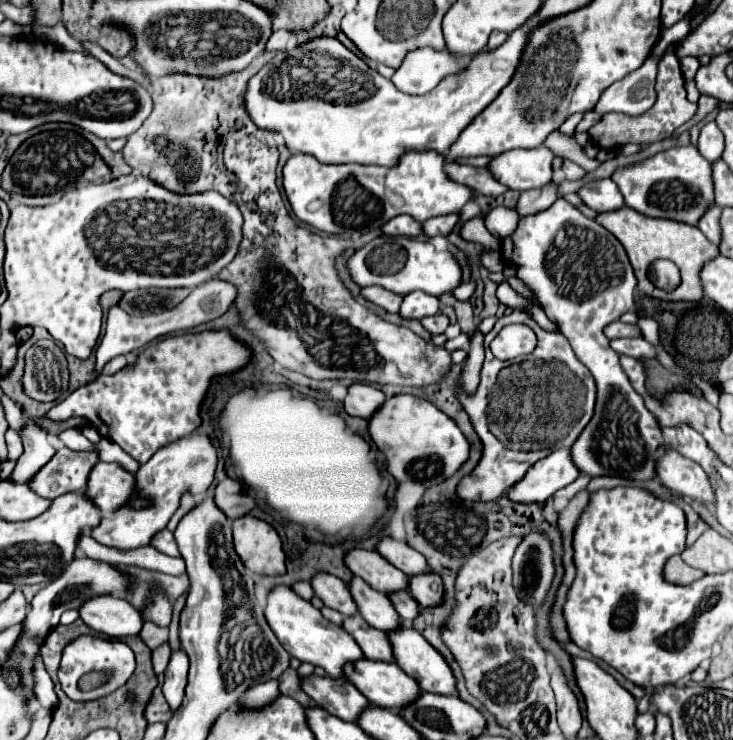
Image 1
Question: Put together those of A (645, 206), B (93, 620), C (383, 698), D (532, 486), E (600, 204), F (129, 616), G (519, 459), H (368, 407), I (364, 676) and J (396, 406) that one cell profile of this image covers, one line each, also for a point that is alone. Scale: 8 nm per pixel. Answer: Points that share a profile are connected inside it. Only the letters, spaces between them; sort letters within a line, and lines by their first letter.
A
B F
C I
D
E
G
H
J

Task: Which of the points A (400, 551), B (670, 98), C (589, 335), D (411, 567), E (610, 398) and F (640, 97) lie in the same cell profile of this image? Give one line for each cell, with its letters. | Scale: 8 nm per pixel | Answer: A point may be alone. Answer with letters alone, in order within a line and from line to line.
A D
B
C E
F

